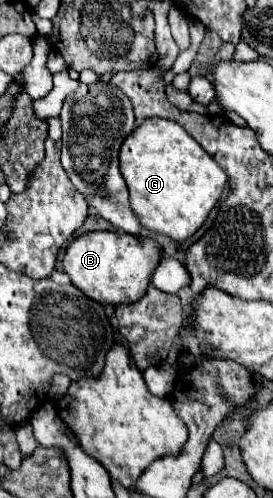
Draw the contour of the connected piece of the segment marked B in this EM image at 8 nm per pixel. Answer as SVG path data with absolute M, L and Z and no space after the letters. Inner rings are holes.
M90 231L76 237L64 253L62 267L72 285L102 305L138 301L150 283L152 271L160 261L158 243L150 237L136 237L118 231Z

